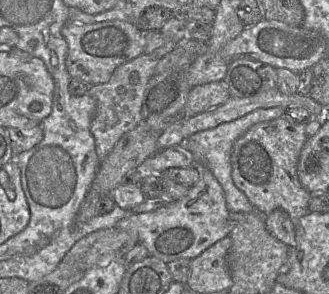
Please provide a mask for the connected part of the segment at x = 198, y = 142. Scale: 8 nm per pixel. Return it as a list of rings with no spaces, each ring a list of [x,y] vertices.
[[[283,107],[257,109],[233,121],[222,123],[215,128],[199,131],[184,141],[184,145],[193,155],[194,164],[209,169],[221,185],[229,212],[248,213],[256,211],[246,195],[236,187],[232,179],[231,152],[234,143],[253,125],[282,117],[283,110]]]

